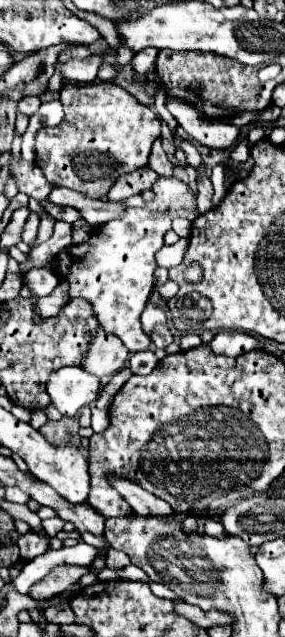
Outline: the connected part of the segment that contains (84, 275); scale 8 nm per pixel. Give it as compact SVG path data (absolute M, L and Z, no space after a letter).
M159 177L151 189L165 189L165 195L155 191L153 201L143 207L129 207L119 219L93 227L87 243L71 245L53 259L55 275L59 281L69 283L67 299L87 299L99 325L105 327L105 331L115 333L131 353L147 351L151 345L139 317L153 291L153 273L157 269L155 253L163 247L163 237L171 229L173 219L185 217L193 221L199 215L195 193L181 179Z

